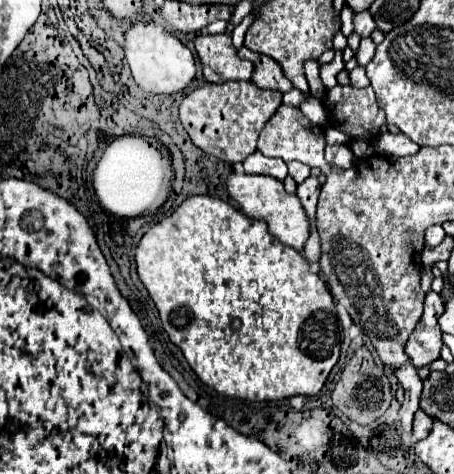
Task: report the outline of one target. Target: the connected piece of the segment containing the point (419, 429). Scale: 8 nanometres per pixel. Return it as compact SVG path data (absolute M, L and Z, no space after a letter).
M418 410L416 416L414 416L414 436L416 436L418 440L422 440L422 438L428 436L430 428L432 428L430 416L428 416L424 410Z

